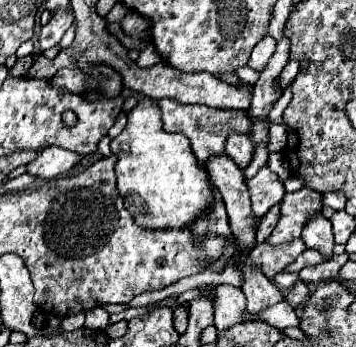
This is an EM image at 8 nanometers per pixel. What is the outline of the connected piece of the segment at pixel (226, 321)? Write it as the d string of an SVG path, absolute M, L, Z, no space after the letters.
M219 285L215 291L215 325L217 331L227 331L235 323L243 321L245 313L245 295L239 287Z

